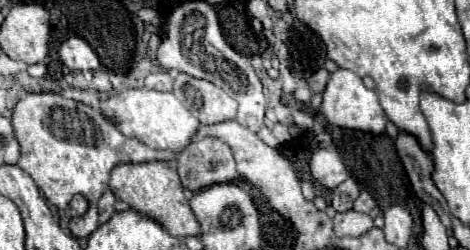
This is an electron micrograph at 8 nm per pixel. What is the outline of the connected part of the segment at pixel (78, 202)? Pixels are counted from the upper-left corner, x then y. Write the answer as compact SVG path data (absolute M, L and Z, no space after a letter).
M74 195L72 201L70 201L70 205L68 205L68 209L66 209L66 215L68 215L68 217L80 217L80 215L86 213L88 205L90 205L90 203L88 203L82 195Z

